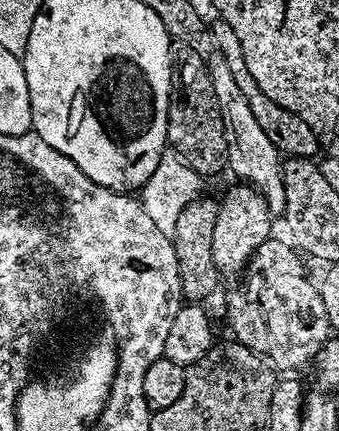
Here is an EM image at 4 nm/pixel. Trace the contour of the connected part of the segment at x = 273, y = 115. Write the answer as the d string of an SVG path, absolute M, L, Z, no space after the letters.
M215 19L215 22L212 20L209 26L218 56L229 67L229 72L233 74L233 80L237 83L237 87L241 87L241 95L245 95L245 99L249 99L249 108L257 118L257 123L261 123L261 131L265 131L265 135L269 135L269 143L273 143L280 154L287 157L314 158L315 152L318 154L321 146L319 140L313 135L309 123L305 123L305 119L293 115L293 111L285 111L285 107L273 103L273 99L269 99L269 95L265 95L265 91L261 91L261 87L257 87L257 83L253 80L253 75L245 63L245 51L241 51L241 42L237 40L233 27L229 27L229 23L225 23L222 19Z

